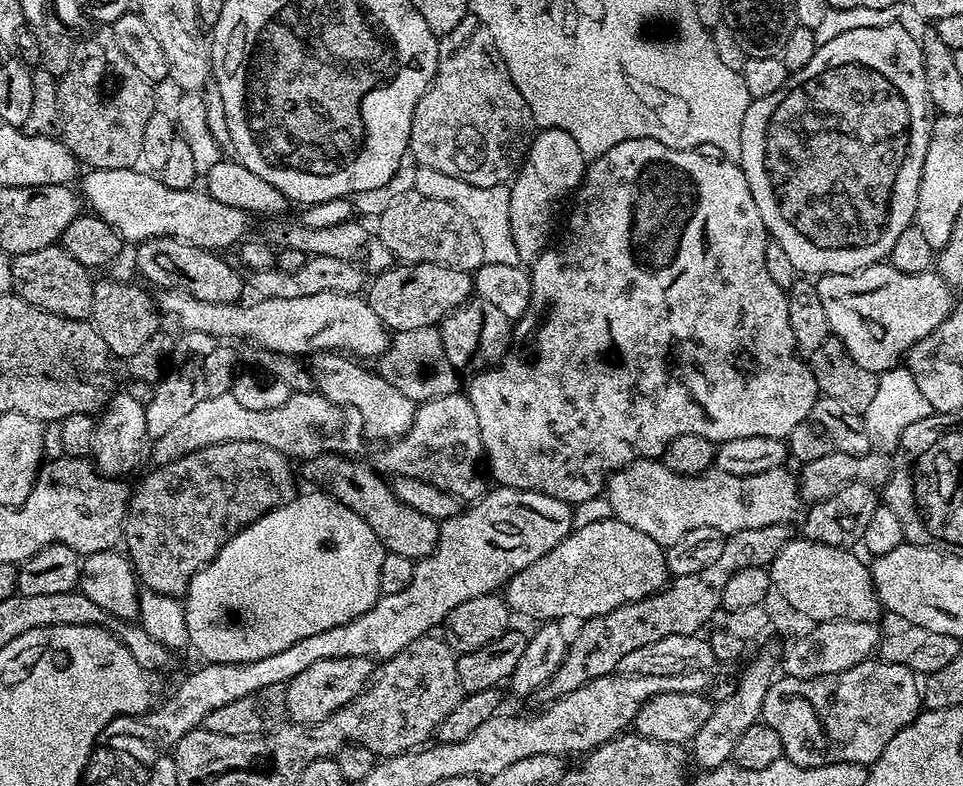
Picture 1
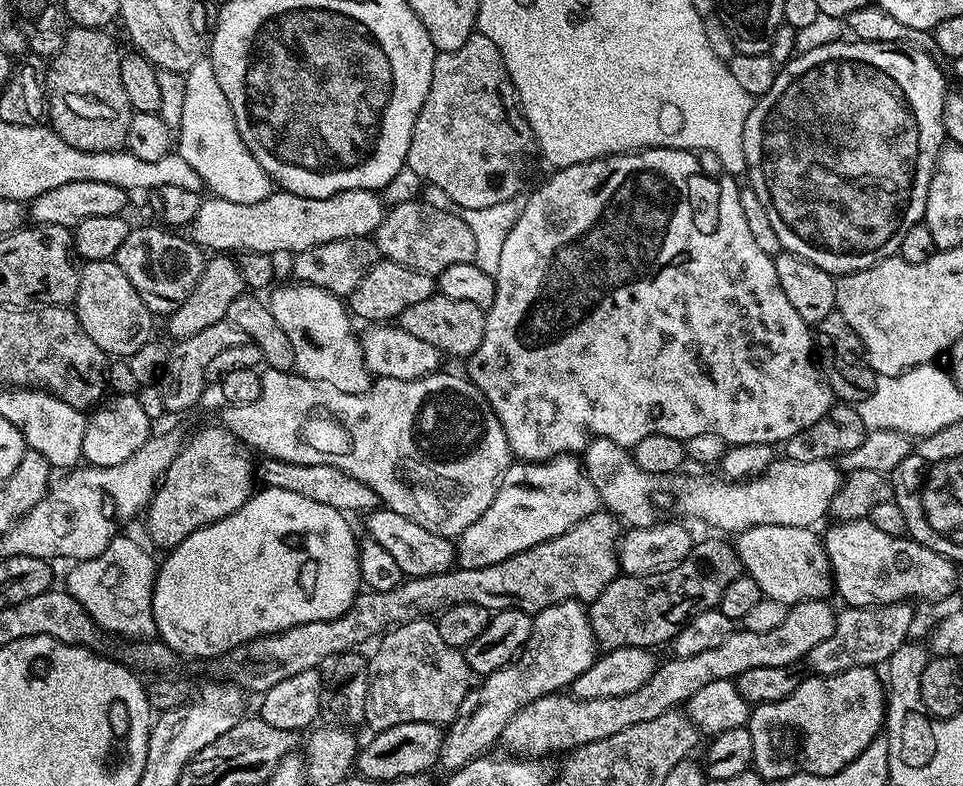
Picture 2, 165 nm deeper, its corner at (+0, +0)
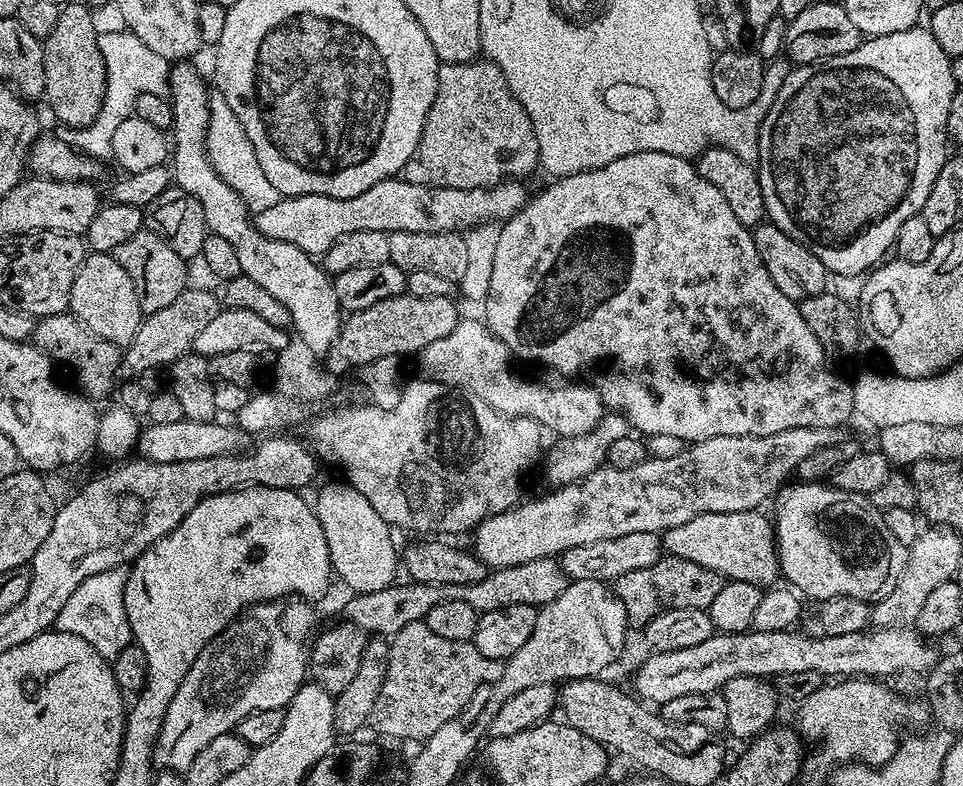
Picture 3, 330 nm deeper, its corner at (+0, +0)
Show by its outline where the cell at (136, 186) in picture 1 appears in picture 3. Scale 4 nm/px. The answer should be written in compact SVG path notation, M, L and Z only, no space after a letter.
M393 178L370 186L370 190L362 190L362 194L354 198L330 198L318 194L281 198L268 210L255 213L254 223L261 236L290 242L298 246L298 250L316 258L330 250L338 238L346 238L346 234L354 234L358 230L463 233L475 226L509 220L530 199L530 192L522 185L520 180L505 180L492 188L458 190L431 188L425 184L411 184L403 178Z

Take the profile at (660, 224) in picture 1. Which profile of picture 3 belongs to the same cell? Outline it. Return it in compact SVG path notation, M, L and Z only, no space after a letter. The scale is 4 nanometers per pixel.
M639 152L638 154L626 154L626 158L618 158L614 162L610 162L601 168L595 168L589 172L579 172L578 174L570 174L569 176L561 176L551 181L540 193L533 195L527 204L524 204L522 210L518 211L509 220L503 221L499 225L497 234L497 246L494 255L494 270L491 271L490 288L487 299L483 301L484 313L482 319L488 325L488 329L495 334L501 342L512 351L513 357L517 361L529 360L532 364L541 364L544 368L549 368L552 372L557 372L560 378L576 378L587 382L596 389L596 393L600 395L600 401L604 404L605 409L613 412L619 412L620 415L626 417L629 425L637 433L643 434L645 437L654 434L674 434L674 438L682 438L685 442L695 442L705 440L706 438L718 438L719 436L765 436L766 434L779 434L781 430L798 430L798 426L810 426L811 428L840 428L848 419L854 416L853 408L854 394L852 393L852 384L842 377L835 376L832 368L828 365L830 359L829 353L818 342L818 338L814 334L814 330L810 330L810 326L806 326L806 322L800 313L799 303L790 298L786 298L786 294L782 294L782 290L778 290L778 286L774 286L774 282L767 272L766 266L762 266L762 258L758 258L758 250L754 246L754 238L752 233L746 226L742 226L742 222L738 222L738 218L734 218L734 214L730 211L730 206L726 202L726 198L722 198L722 190L718 190L718 186L714 186L714 182L710 182L704 175L696 169L695 163L691 159L675 156L674 154L662 154L661 152Z

